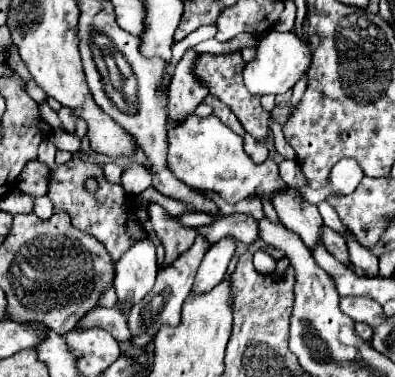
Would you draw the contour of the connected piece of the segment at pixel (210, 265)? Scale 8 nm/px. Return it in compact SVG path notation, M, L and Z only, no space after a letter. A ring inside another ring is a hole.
M221 238L219 242L211 244L211 248L207 250L197 276L195 276L195 284L193 284L193 292L203 294L209 292L211 286L217 286L227 272L229 260L235 254L235 238Z

